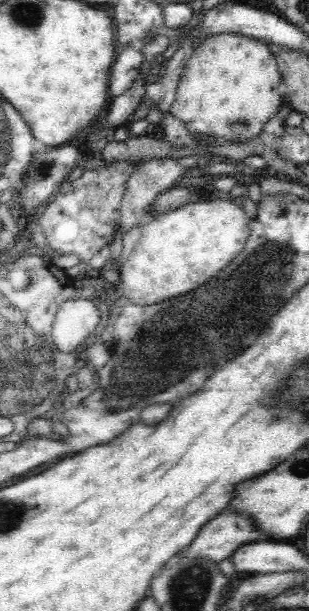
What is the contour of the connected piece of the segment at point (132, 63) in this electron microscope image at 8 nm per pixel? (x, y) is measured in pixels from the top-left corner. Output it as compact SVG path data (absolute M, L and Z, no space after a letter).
M129 46L129 48L118 49L115 62L110 68L109 96L112 98L123 96L131 88L131 84L135 84L144 60L145 56L138 48Z

